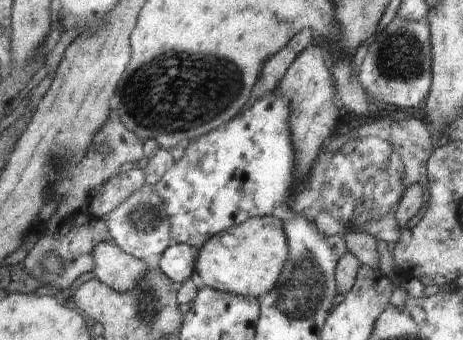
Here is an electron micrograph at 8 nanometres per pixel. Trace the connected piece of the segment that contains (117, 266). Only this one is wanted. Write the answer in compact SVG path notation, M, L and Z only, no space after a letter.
M105 241L92 252L96 267L94 272L101 284L109 285L118 293L133 291L139 280L149 272L152 262L139 260L125 252L120 245Z

